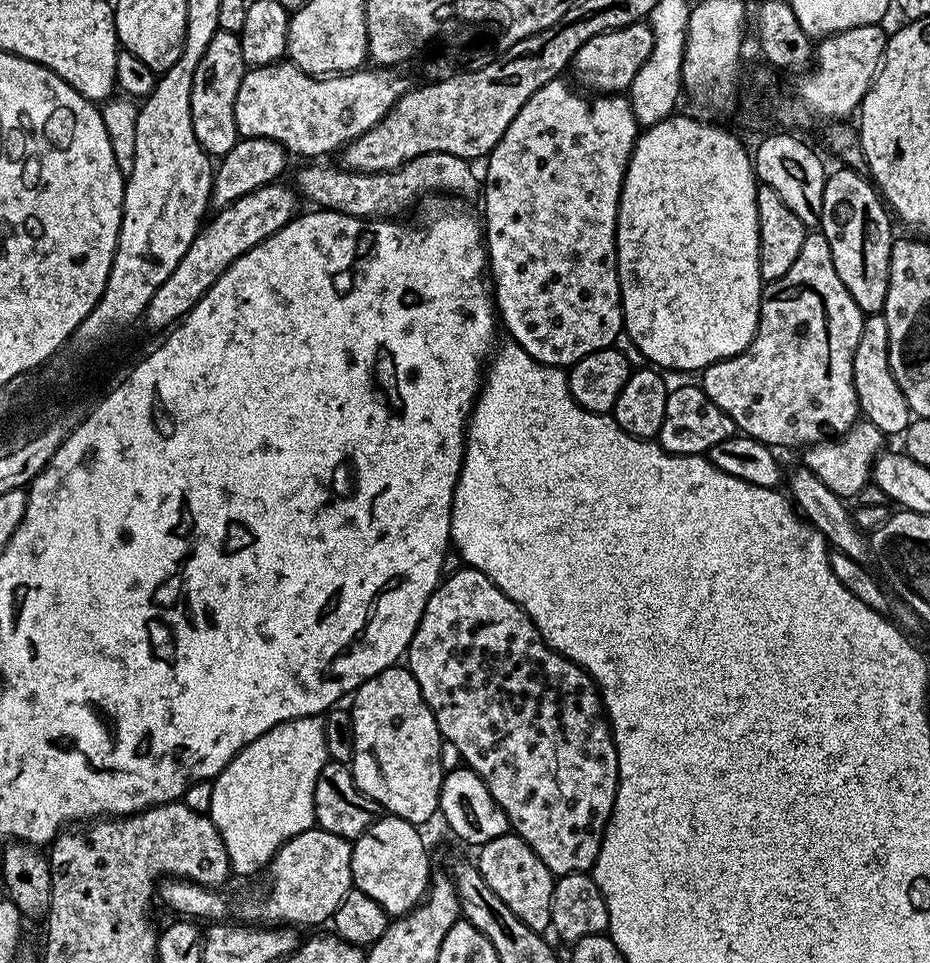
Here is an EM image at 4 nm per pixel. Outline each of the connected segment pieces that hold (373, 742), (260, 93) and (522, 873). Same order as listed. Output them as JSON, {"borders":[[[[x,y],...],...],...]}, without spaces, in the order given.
{"borders":[[[[393,666],[382,670],[360,685],[351,700],[354,754],[350,767],[356,785],[370,799],[378,802],[385,813],[402,818],[411,824],[424,826],[432,815],[437,815],[440,807],[440,787],[444,781],[446,765],[440,761],[442,737],[438,730],[438,722],[434,722],[434,714],[430,706],[426,706],[418,682],[407,667]]],[[[291,62],[267,64],[261,68],[249,67],[238,86],[238,98],[234,98],[234,122],[241,137],[268,138],[277,140],[289,153],[297,152],[304,158],[324,158],[327,152],[343,149],[350,140],[361,136],[374,127],[396,105],[399,96],[406,91],[395,76],[393,69],[380,66],[376,72],[357,70],[335,76],[310,76]]],[[[515,834],[499,836],[479,845],[478,852],[478,867],[486,886],[490,886],[490,890],[494,890],[494,894],[498,894],[498,898],[502,898],[502,902],[506,902],[506,906],[510,906],[512,913],[530,926],[530,930],[547,933],[552,923],[554,874],[538,858],[538,854],[534,854],[523,838]]]]}

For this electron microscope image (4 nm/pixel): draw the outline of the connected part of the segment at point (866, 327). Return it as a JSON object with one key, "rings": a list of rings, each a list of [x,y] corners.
{"rings":[[[882,314],[869,315],[862,326],[862,338],[858,338],[858,346],[854,350],[854,390],[860,403],[863,419],[878,426],[878,430],[882,430],[885,437],[899,437],[912,423],[914,413],[908,407],[906,398],[890,370],[890,330],[886,330],[886,318]]]}

